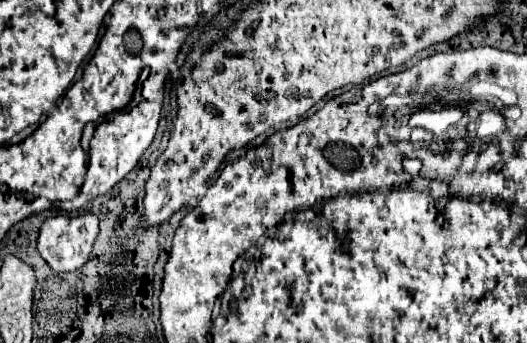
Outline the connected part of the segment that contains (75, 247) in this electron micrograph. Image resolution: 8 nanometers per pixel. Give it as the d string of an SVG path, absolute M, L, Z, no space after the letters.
M83 214L83 216L51 216L43 222L37 238L37 250L41 258L51 266L53 272L75 272L79 270L91 254L95 236L99 232L97 216Z

